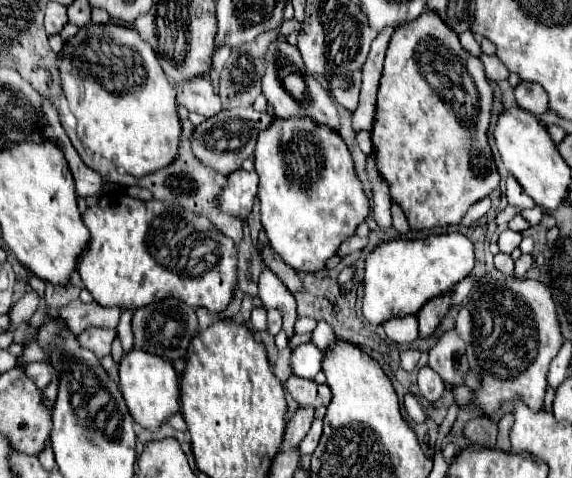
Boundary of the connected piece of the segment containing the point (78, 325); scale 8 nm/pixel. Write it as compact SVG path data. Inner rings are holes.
M80 300L68 304L58 312L58 316L68 322L68 330L74 334L80 334L90 326L116 330L120 322L120 314L122 314L120 308L106 308L106 306L100 306L98 302L82 304Z

